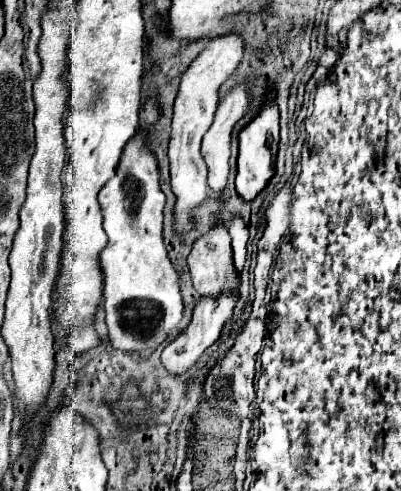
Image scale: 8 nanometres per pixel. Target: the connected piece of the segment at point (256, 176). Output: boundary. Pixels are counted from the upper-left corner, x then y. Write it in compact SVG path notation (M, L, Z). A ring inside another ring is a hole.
M273 94L269 102L259 112L259 116L249 122L247 128L239 134L239 172L235 180L235 190L243 198L243 202L253 202L257 194L267 186L267 182L275 176L275 160L277 160L277 146L279 146L279 112L273 104Z

